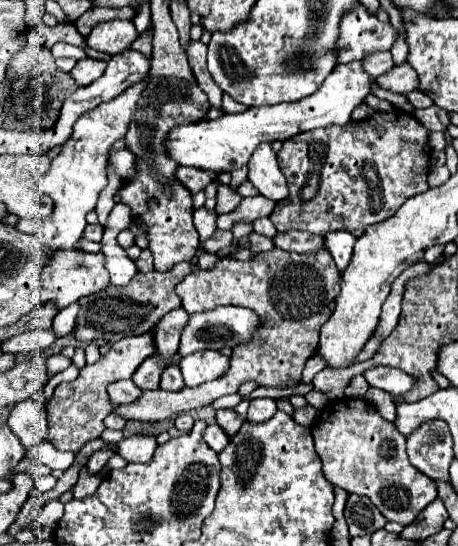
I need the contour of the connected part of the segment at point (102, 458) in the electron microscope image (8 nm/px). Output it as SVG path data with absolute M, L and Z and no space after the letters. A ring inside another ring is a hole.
M102 449L102 451L96 451L90 459L88 459L88 463L86 463L86 469L88 469L88 473L90 475L96 475L96 473L100 473L100 469L108 463L108 459L114 455L114 451L110 451L110 449Z

